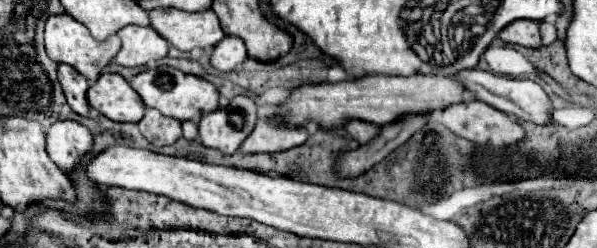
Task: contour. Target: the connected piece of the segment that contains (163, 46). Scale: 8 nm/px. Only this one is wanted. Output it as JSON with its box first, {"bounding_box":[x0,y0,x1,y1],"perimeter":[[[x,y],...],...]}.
{"bounding_box":[115,26,169,66],"perimeter":[[[125,26],[117,32],[123,40],[123,46],[115,60],[121,66],[147,66],[159,58],[167,56],[169,42],[159,36],[151,26]]]}

